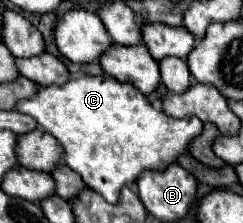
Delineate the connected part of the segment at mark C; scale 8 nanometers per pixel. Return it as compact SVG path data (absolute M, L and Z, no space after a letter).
M86 76L80 80L70 80L62 86L40 88L40 92L30 100L18 102L16 110L32 116L42 128L46 128L46 132L50 132L64 146L64 162L82 176L88 188L102 194L102 198L106 198L110 204L116 204L120 200L120 190L126 184L134 184L144 170L164 172L168 166L176 164L180 156L190 154L190 142L204 130L202 120L196 116L182 120L170 118L152 108L138 88L106 76Z

